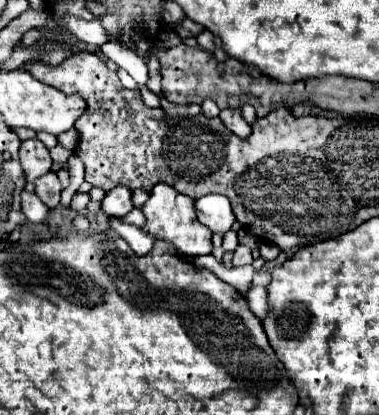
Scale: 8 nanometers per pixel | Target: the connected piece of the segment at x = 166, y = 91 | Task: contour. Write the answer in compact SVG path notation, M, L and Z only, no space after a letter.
M177 45L173 49L165 49L163 55L157 47L149 49L147 57L155 55L161 61L161 77L163 77L163 97L171 103L189 105L189 103L203 103L203 99L211 97L219 109L225 107L243 107L243 105L257 105L257 97L247 91L247 67L241 65L237 59L227 59L219 63L211 53L201 47L187 47Z

